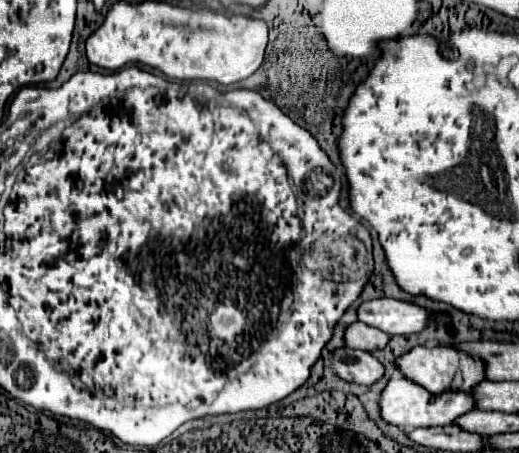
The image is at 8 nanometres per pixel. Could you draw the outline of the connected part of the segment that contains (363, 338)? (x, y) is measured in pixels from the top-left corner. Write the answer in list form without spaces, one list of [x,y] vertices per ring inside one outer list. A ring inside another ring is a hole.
[[[356,322],[352,324],[346,334],[344,334],[344,340],[346,340],[346,346],[350,348],[358,348],[358,350],[366,350],[366,352],[374,352],[374,350],[384,350],[390,342],[390,334],[378,330],[378,328],[372,328],[364,322]]]

